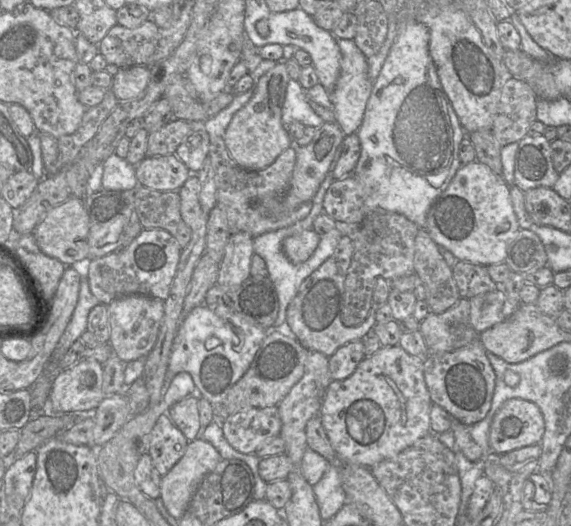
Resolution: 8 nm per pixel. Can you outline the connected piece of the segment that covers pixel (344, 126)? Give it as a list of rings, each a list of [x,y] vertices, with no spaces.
[[[336,38],[342,54],[341,69],[331,92],[335,106],[336,123],[345,136],[356,133],[363,122],[367,101],[371,95],[373,81],[368,75],[367,58],[353,39]]]

